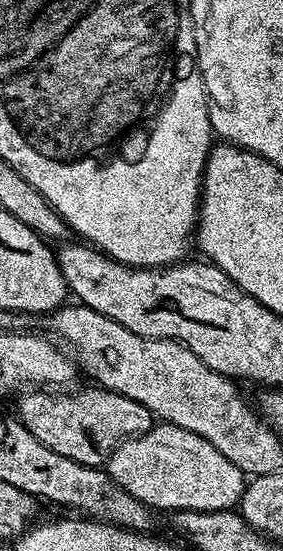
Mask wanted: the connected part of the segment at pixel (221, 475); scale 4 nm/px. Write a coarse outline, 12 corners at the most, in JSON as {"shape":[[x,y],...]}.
{"shape":[[152,424],[107,473],[152,510],[221,511],[245,475],[213,443]]}

